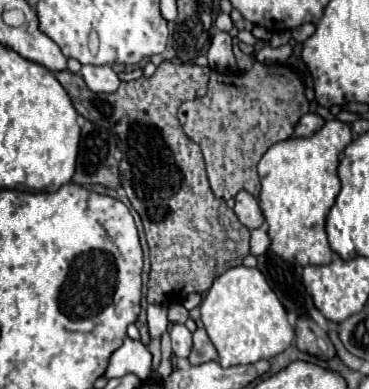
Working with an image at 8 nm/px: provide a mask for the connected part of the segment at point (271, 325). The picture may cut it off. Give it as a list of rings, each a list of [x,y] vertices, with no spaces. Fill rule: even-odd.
[[[243,265],[227,269],[213,281],[201,301],[201,321],[219,353],[221,367],[251,365],[261,359],[271,359],[283,353],[295,337],[285,307],[269,287],[263,273]]]

